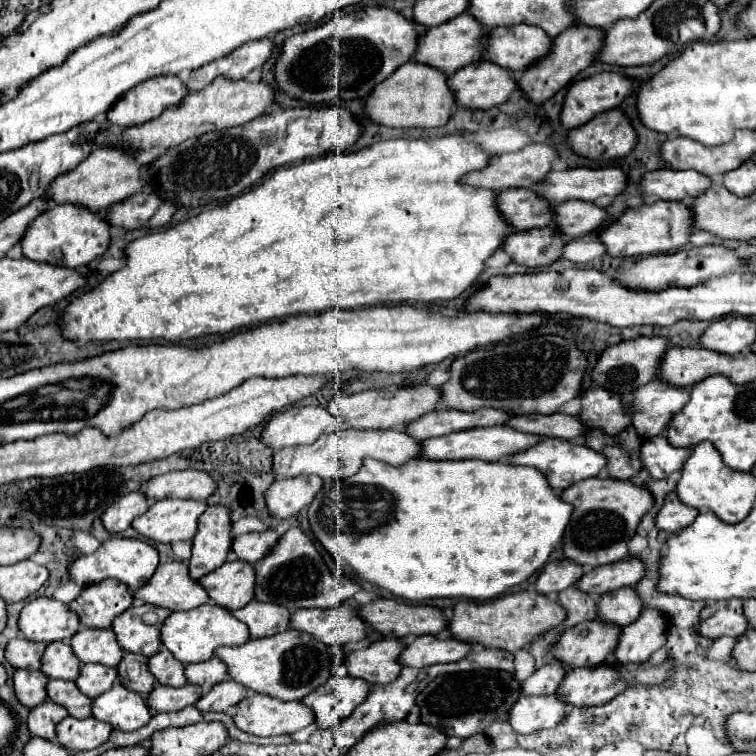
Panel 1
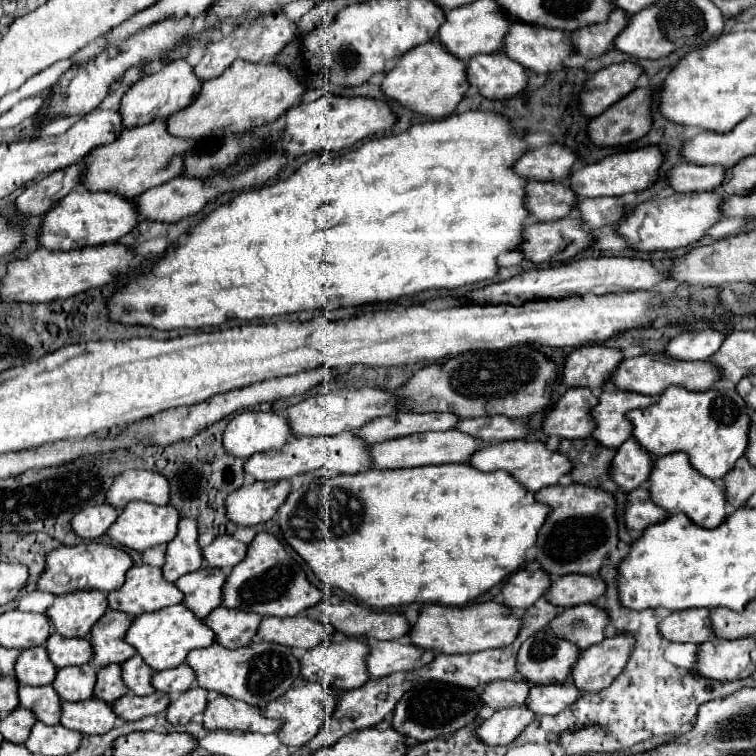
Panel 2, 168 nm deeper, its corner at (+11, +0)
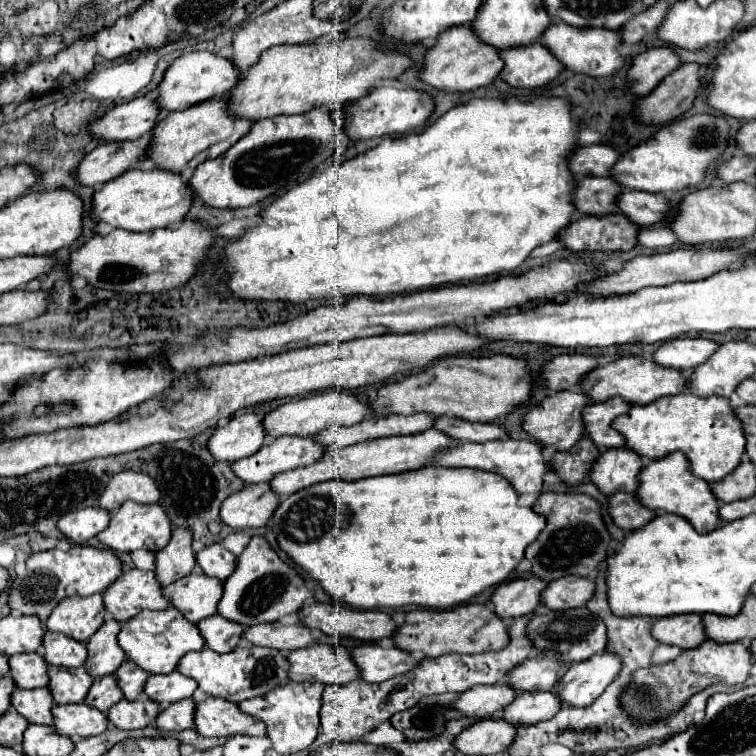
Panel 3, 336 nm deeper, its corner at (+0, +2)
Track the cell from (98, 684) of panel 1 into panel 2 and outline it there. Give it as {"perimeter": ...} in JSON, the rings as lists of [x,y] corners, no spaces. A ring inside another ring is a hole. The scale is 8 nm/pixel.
{"perimeter":[[[87,663],[81,667],[57,669],[53,687],[63,701],[85,701],[93,697],[97,671]]]}

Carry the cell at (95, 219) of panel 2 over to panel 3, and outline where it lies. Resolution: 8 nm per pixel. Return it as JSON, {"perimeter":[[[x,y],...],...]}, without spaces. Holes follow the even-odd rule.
{"perimeter":[[[152,169],[126,171],[104,183],[92,197],[90,217],[94,223],[108,223],[126,231],[152,231],[162,227],[178,227],[192,205],[192,193],[180,175]]]}

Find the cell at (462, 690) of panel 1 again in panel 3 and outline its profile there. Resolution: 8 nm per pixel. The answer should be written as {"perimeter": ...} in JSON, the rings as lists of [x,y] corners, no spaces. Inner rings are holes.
{"perimeter":[[[414,705],[406,711],[396,713],[390,723],[404,733],[408,741],[424,741],[438,737],[446,727],[446,713],[450,713],[446,705]]]}

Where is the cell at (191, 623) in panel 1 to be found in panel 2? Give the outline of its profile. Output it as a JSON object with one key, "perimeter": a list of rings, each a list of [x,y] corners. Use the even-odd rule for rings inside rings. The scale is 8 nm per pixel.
{"perimeter":[[[171,605],[159,611],[137,615],[125,633],[125,643],[135,647],[135,651],[153,671],[163,671],[179,667],[191,649],[213,645],[213,637],[213,631],[209,631],[209,627],[205,627],[205,623],[197,619],[187,607]]]}

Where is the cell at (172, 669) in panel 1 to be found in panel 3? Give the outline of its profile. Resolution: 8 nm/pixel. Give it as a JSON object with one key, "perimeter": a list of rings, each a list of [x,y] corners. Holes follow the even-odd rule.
{"perimeter":[[[124,661],[116,669],[116,677],[118,677],[120,689],[124,689],[124,697],[128,701],[136,701],[144,691],[144,681],[148,679],[148,673],[140,669],[134,661]]]}

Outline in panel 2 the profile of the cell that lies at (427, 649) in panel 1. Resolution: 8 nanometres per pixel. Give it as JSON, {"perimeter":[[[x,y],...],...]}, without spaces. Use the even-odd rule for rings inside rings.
{"perimeter":[[[369,641],[365,663],[369,677],[379,679],[397,671],[413,671],[417,667],[423,667],[433,657],[433,651],[423,651],[411,643],[403,645],[399,641]]]}

